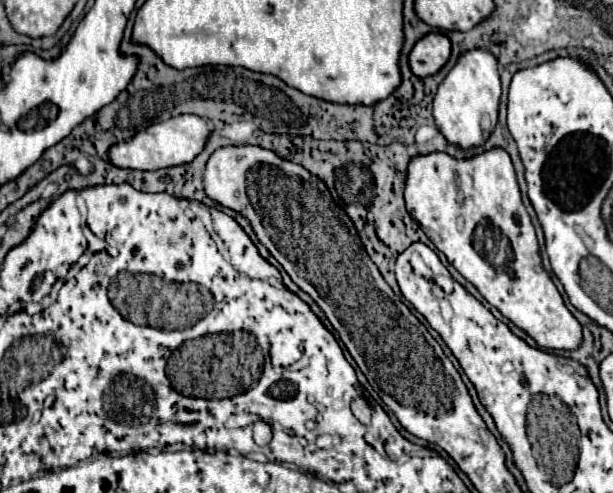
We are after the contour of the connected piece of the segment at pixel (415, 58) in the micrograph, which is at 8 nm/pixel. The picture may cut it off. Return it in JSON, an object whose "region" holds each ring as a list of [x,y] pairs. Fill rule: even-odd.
{"region":[[[446,34],[424,36],[410,54],[412,72],[420,78],[434,76],[450,58],[450,40]]]}

